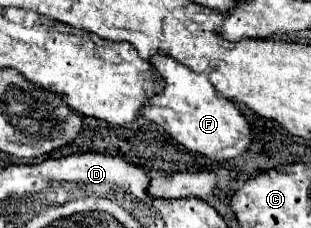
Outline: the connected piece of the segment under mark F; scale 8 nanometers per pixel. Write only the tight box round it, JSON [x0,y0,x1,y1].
[144,56,250,160]

